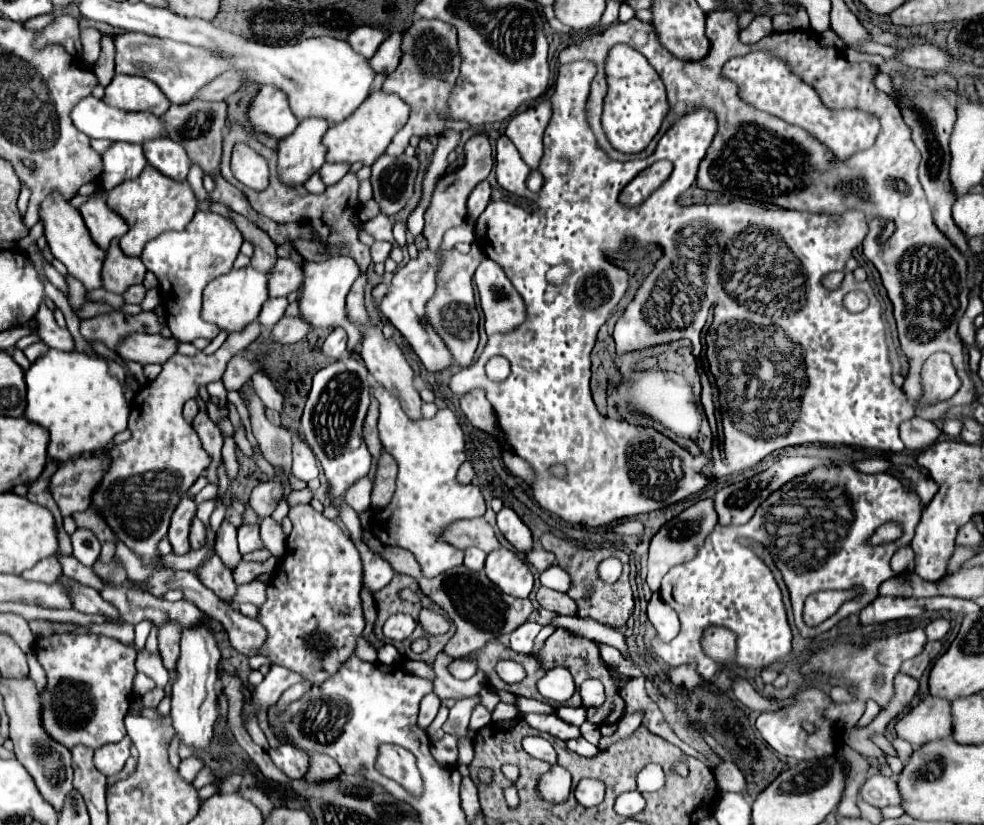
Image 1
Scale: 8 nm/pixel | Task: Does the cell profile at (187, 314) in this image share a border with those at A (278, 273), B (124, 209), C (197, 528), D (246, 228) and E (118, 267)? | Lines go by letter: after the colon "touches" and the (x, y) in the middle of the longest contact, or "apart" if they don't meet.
A: apart
B: touches (166, 231)
C: apart
D: touches (238, 229)
E: touches (142, 263)

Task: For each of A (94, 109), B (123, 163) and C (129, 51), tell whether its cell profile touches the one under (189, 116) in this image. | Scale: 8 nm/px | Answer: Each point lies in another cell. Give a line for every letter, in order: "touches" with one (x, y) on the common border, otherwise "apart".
A: touches (163, 125)
B: apart
C: touches (183, 104)

